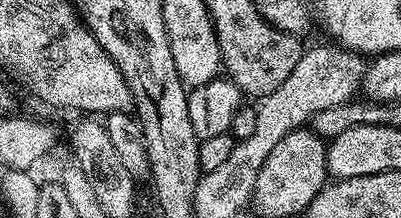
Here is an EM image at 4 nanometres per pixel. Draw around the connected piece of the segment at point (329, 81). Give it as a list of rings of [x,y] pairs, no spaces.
[[[324,44],[306,48],[301,60],[297,61],[296,68],[289,73],[288,80],[258,102],[257,122],[250,139],[257,141],[255,145],[259,149],[271,153],[282,137],[308,124],[312,116],[321,109],[350,102],[362,88],[363,75],[367,68],[364,58],[358,52],[336,44]]]

